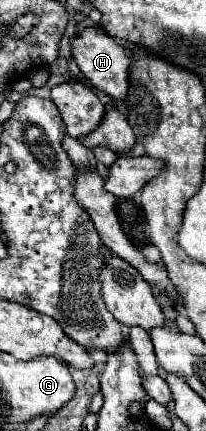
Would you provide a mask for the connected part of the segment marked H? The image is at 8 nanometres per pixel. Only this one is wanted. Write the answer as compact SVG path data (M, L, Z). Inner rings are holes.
M85 29L79 37L71 39L71 51L73 57L81 69L81 73L91 81L91 85L103 93L107 93L115 101L125 101L125 95L129 91L129 59L131 51L119 45L113 37L105 35L97 29Z

